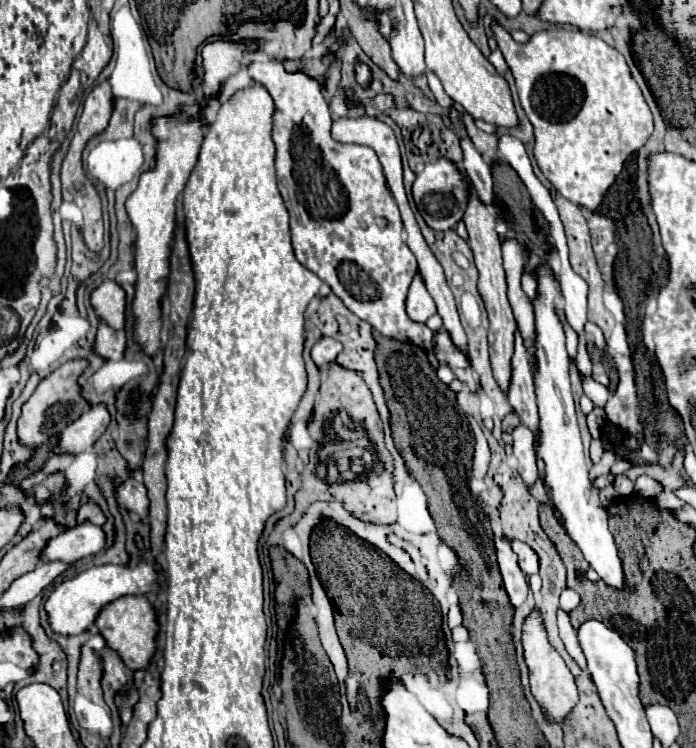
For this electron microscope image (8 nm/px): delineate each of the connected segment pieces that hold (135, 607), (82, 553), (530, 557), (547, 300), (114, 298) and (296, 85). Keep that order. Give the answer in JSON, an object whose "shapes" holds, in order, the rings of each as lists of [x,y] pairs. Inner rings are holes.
{"shapes":[[[[123,596],[121,600],[115,600],[107,608],[103,608],[101,616],[97,618],[95,626],[99,632],[105,636],[107,646],[119,652],[123,662],[131,670],[147,670],[149,664],[153,662],[155,650],[157,650],[157,614],[153,610],[153,604],[149,602],[147,596]]],[[[77,524],[61,536],[49,540],[43,548],[43,562],[77,562],[87,556],[95,556],[105,546],[105,532],[95,524]]],[[[513,540],[511,546],[513,546],[513,550],[515,550],[517,556],[519,556],[519,566],[521,566],[521,570],[523,570],[527,576],[537,574],[537,572],[539,572],[539,556],[537,556],[537,552],[535,552],[529,544],[525,544],[525,542],[521,542],[521,540]]],[[[545,264],[537,270],[539,276],[539,296],[535,304],[535,326],[537,326],[537,372],[535,372],[535,392],[541,416],[541,444],[537,454],[545,460],[545,482],[549,486],[549,496],[553,506],[565,518],[565,530],[569,538],[581,548],[589,566],[599,574],[599,578],[611,588],[625,590],[627,576],[623,564],[617,556],[613,536],[607,528],[607,510],[599,500],[597,490],[589,482],[587,464],[583,456],[583,444],[579,436],[579,426],[575,418],[575,404],[569,384],[569,354],[565,350],[563,326],[555,314],[553,298],[559,296],[559,284],[553,278],[551,266]]],[[[105,280],[91,294],[91,304],[111,328],[125,328],[125,290],[115,280]]],[[[271,58],[255,60],[249,66],[249,76],[265,86],[275,104],[271,138],[277,148],[277,184],[291,216],[289,226],[297,260],[305,268],[315,272],[323,282],[327,282],[351,312],[355,312],[361,320],[369,322],[383,336],[431,350],[433,332],[425,324],[413,322],[405,312],[405,298],[409,284],[417,272],[417,260],[409,252],[409,248],[405,248],[399,208],[389,188],[385,186],[385,176],[377,154],[371,148],[357,144],[337,144],[331,138],[329,104],[313,78],[305,76],[303,72],[287,72],[279,60]],[[363,214],[385,220],[385,224],[361,224]],[[341,262],[351,262],[351,268],[339,268]]]]}

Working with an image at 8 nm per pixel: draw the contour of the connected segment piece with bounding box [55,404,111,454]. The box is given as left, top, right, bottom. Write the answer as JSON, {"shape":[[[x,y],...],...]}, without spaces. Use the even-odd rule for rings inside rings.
{"shape":[[[105,404],[91,406],[87,412],[81,414],[81,418],[77,418],[73,424],[69,424],[61,432],[59,446],[55,448],[55,452],[81,454],[83,450],[93,446],[95,440],[99,440],[103,436],[109,422],[111,422],[111,416],[109,416],[109,410]]]}

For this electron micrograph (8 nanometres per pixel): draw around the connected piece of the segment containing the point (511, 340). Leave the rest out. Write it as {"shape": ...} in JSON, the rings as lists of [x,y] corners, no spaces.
{"shape":[[[471,188],[471,200],[469,200],[469,208],[465,210],[463,222],[467,226],[469,244],[475,254],[475,266],[479,270],[477,290],[483,298],[483,304],[485,304],[485,310],[487,310],[489,322],[491,322],[487,342],[489,342],[489,360],[491,360],[491,368],[493,368],[493,378],[497,380],[503,394],[507,394],[509,386],[511,386],[511,356],[513,356],[517,324],[515,324],[515,318],[511,312],[511,304],[507,300],[507,282],[505,282],[505,270],[503,270],[503,262],[501,262],[501,242],[495,232],[497,212],[493,208],[485,208],[485,204],[481,204],[477,200],[475,188]]]}

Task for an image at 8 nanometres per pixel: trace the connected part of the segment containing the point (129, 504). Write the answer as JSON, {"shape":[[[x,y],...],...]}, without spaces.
{"shape":[[[129,478],[123,486],[117,488],[117,500],[121,506],[139,514],[143,520],[149,518],[149,498],[143,482],[139,482],[137,478]]]}

